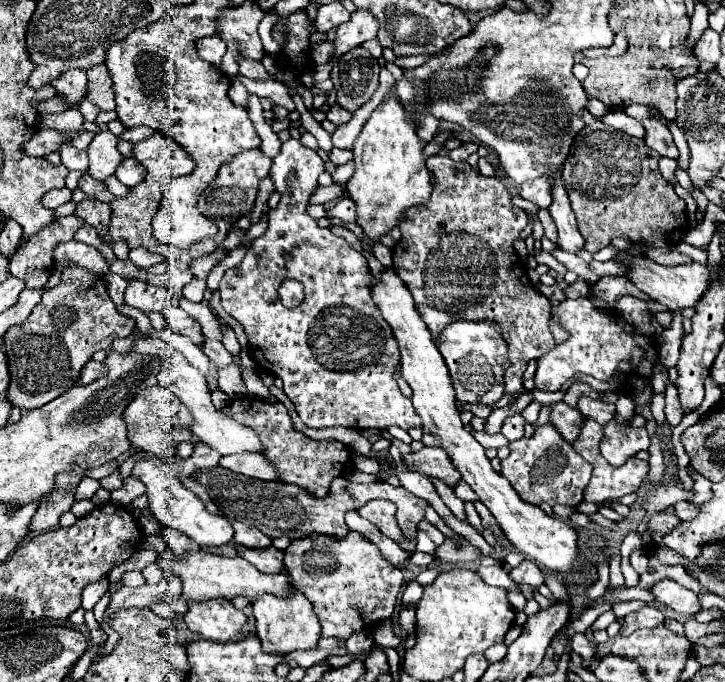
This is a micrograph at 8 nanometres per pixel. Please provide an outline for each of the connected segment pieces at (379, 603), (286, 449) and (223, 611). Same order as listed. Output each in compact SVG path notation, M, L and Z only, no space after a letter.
M350 532L350 536L338 540L332 536L304 536L294 540L286 550L284 550L284 566L286 572L298 592L302 592L314 606L314 612L320 620L322 626L322 636L332 636L332 638L342 638L346 640L352 632L370 628L380 620L386 620L392 616L392 610L396 606L396 596L402 586L402 572L400 568L392 566L386 562L380 554L380 550L362 534Z
M236 396L222 408L222 412L256 432L264 446L262 454L276 468L280 482L296 484L310 492L314 498L326 498L330 482L342 476L352 464L352 452L340 440L312 440L304 436L300 430L296 430L286 406L280 402L270 404L266 400L252 396Z
M212 598L204 602L190 600L184 620L192 632L214 642L232 642L246 626L246 614L236 610L226 598Z

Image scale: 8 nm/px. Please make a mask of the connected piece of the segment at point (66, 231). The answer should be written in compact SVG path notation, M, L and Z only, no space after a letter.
M76 214L56 220L56 226L44 228L26 248L20 248L10 258L10 274L22 278L26 288L42 288L54 270L54 250L58 244L74 238L76 230L84 226L84 220Z

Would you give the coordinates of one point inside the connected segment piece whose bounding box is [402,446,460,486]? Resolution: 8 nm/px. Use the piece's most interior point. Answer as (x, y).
(432, 460)

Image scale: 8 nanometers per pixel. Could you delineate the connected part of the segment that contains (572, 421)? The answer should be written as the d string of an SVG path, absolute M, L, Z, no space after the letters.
M564 402L548 404L548 408L550 408L550 424L558 428L560 436L564 436L568 442L576 440L582 426L582 414Z

